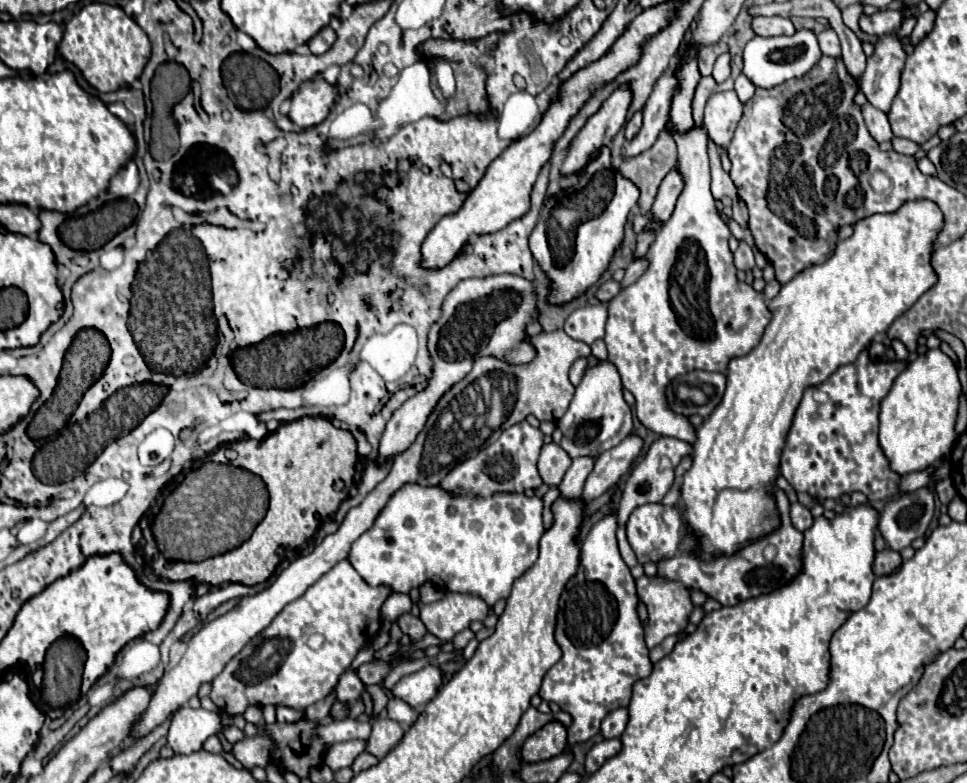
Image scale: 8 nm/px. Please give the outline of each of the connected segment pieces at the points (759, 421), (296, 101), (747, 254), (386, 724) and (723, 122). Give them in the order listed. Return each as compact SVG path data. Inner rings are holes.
M920 200L920 202L908 202L904 204L900 210L896 210L894 214L874 214L870 218L858 220L854 224L854 234L848 240L840 240L834 254L824 262L824 264L816 264L810 266L806 270L802 270L800 274L796 274L788 284L784 284L778 292L778 296L774 296L768 302L768 310L772 314L764 336L760 340L760 344L756 348L752 348L752 352L748 352L746 356L740 358L732 358L728 362L728 370L726 370L726 392L720 400L720 404L712 410L712 414L708 418L704 418L704 422L700 424L700 428L696 428L696 440L692 444L692 466L690 470L686 470L682 484L680 484L680 514L682 514L682 532L684 534L692 534L696 536L698 544L694 548L694 554L710 560L710 558L718 558L718 556L734 556L740 548L744 548L748 542L756 542L762 540L764 536L770 536L772 532L776 532L780 528L780 512L776 512L776 478L778 478L778 466L780 466L780 452L784 448L786 442L786 434L790 430L792 424L792 416L800 404L800 398L804 394L806 388L810 386L818 386L822 384L830 374L834 374L840 366L846 366L850 362L856 360L856 356L868 348L868 344L872 342L872 338L880 332L886 332L888 326L902 316L928 288L932 288L936 284L936 274L930 266L930 254L932 254L932 242L936 238L936 234L942 230L944 226L944 216L940 212L940 208L934 202L928 200Z
M322 78L306 80L292 96L288 118L300 130L308 130L318 126L328 116L332 104L334 104L334 86L330 86Z
M740 240L740 246L738 250L734 252L734 264L738 270L752 270L754 268L754 254L752 254L752 248Z
M382 718L372 724L372 734L366 740L366 752L370 752L376 758L384 758L404 736L404 728L390 720Z
M734 90L712 94L712 98L706 102L704 126L708 128L712 142L720 150L730 144L740 116L742 116L742 102L738 100Z

